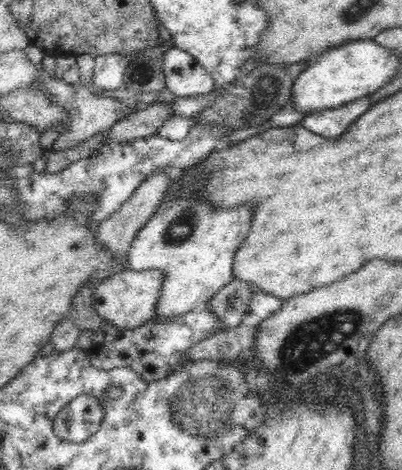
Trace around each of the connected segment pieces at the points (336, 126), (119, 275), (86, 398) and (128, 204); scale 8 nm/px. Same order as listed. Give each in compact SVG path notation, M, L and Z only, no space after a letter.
M361 96L352 102L347 102L346 105L339 105L338 108L314 110L303 118L302 125L320 136L334 138L342 134L346 128L349 128L351 122L362 116L373 105L370 101L372 96Z
M128 268L115 272L94 287L93 307L105 324L116 328L136 328L152 320L155 313L159 290L163 283L162 270L142 270L136 272Z
M82 394L58 412L54 418L54 432L62 440L84 442L100 428L104 418L103 398Z
M162 168L160 172L148 176L138 188L132 198L129 198L118 210L112 213L106 220L98 224L97 242L106 246L109 254L113 256L127 256L131 242L136 238L138 231L152 218L155 211L161 206L165 193L168 190L169 180L173 178L176 171Z

